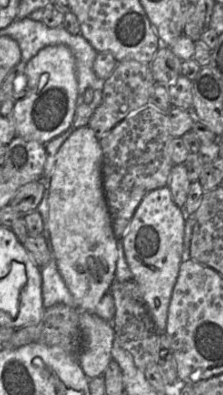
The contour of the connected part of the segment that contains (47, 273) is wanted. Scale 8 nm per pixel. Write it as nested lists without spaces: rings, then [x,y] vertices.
[[[51,251],[49,262],[45,267],[41,268],[41,277],[42,277],[42,299],[45,308],[51,307],[57,303],[63,303],[73,308],[78,308],[78,304],[75,298],[67,288],[63,278],[61,277],[58,271],[55,258],[51,257]]]

